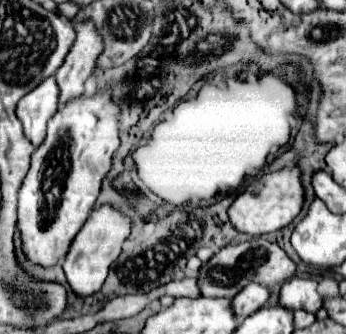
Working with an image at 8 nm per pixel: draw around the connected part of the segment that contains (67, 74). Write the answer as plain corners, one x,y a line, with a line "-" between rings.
90,22
74,24
76,42
70,48
64,64
56,72
56,84
60,88
58,104
64,106
70,100
82,96
84,82
92,74
98,54
102,52
102,38
98,38
94,26

